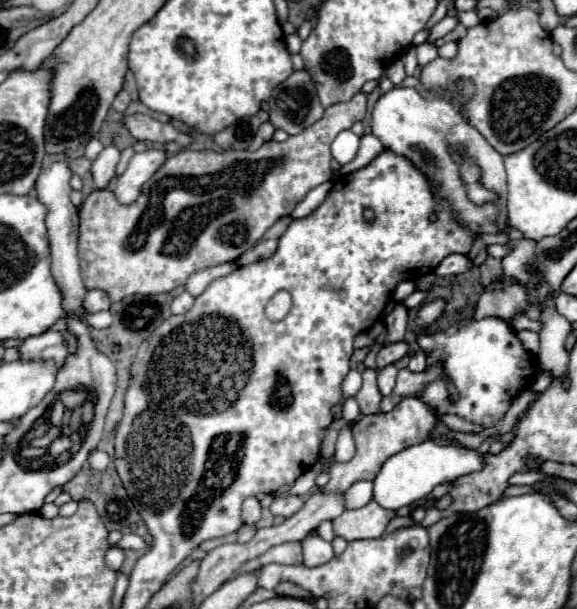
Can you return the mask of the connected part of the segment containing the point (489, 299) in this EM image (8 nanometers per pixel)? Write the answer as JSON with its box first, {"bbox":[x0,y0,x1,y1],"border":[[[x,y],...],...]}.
{"bbox":[474,279,528,323],"border":[[[494,279],[480,295],[474,319],[484,317],[498,317],[506,323],[514,319],[514,315],[520,315],[528,307],[528,295],[526,289],[518,281],[502,281]]]}

